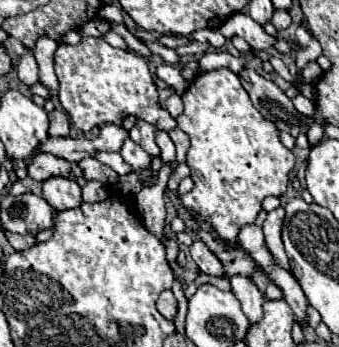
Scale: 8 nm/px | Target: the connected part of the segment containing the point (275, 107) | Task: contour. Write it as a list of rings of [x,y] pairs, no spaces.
[[[243,69],[239,77],[243,89],[251,97],[251,103],[279,131],[287,131],[293,137],[297,137],[299,133],[307,133],[311,125],[309,117],[295,111],[291,99],[271,79],[261,77],[255,69]]]

